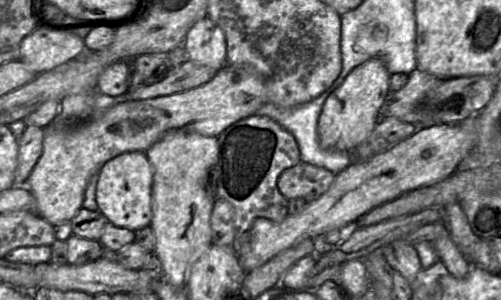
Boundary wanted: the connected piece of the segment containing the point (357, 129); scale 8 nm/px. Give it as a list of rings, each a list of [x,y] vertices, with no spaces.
[[[378,58],[353,68],[326,99],[317,123],[319,145],[324,150],[354,151],[373,131],[389,97],[391,74]]]

